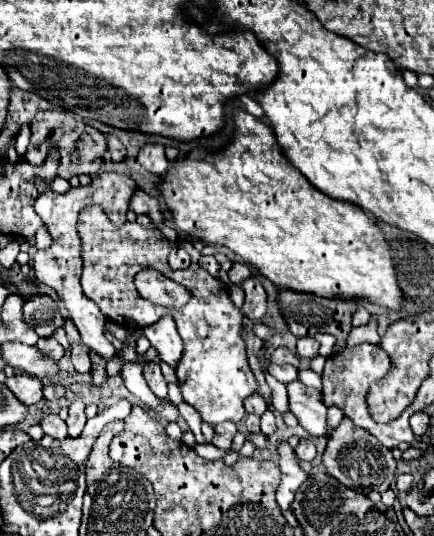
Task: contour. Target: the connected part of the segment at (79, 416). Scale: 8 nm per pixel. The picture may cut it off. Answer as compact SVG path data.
M73 401L69 405L69 415L67 415L67 429L69 429L69 437L79 437L83 427L85 427L85 403L81 401Z

